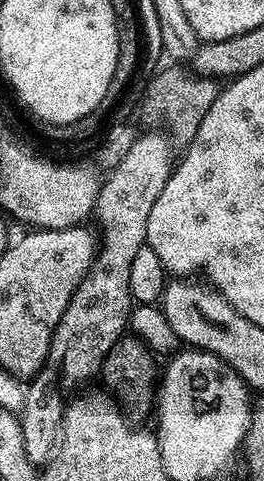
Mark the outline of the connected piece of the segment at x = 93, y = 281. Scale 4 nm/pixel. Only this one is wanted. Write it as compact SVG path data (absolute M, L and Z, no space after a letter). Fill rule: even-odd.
M140 134L129 153L121 157L121 165L113 168L107 180L102 180L93 212L93 219L99 222L99 233L97 231L97 250L91 267L81 285L77 285L65 313L61 313L61 321L57 321L47 360L26 384L23 409L18 416L25 453L36 465L46 464L59 440L65 410L63 394L90 375L100 374L104 357L131 322L129 268L133 266L137 249L147 242L149 212L157 197L161 197L161 189L165 189L173 170L168 140L159 135Z

